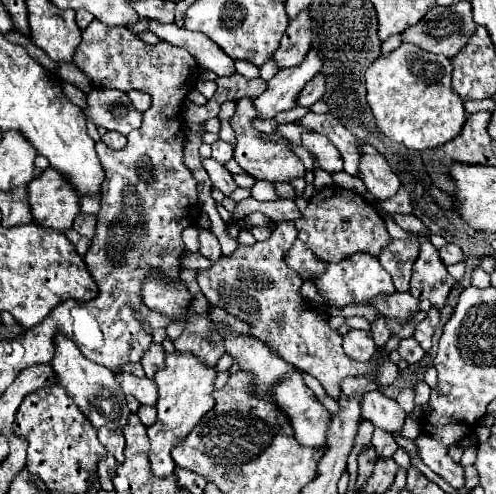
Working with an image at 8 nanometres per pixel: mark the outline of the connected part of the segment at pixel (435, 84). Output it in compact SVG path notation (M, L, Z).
M402 43L388 57L378 57L366 71L366 101L374 113L378 129L408 149L434 149L454 139L466 121L462 99L450 87L452 63L442 55L434 55Z

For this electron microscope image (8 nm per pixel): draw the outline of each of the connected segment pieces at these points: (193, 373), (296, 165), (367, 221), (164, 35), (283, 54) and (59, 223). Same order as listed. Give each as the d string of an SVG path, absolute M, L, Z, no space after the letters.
M172 353L166 355L166 367L158 371L154 377L158 385L158 419L154 425L148 427L150 437L150 467L156 477L168 477L174 471L174 459L172 449L180 439L186 439L186 435L196 427L196 423L214 407L212 391L214 391L214 379L216 369L204 367L200 359L196 359L190 353Z
M240 99L238 107L236 107L236 113L230 119L230 125L236 131L236 139L238 139L238 143L234 147L234 159L238 161L238 165L254 179L290 181L290 179L296 179L296 177L304 177L306 169L292 149L288 149L284 145L264 141L264 139L260 139L260 133L256 129L252 129L252 121L257 118L258 113L252 105L252 99Z
M338 185L320 189L308 201L308 207L302 211L302 217L294 221L294 225L298 229L298 239L324 263L338 263L358 251L380 255L380 251L392 241L380 213L362 195Z
M142 19L148 23L148 31L152 31L160 41L168 41L176 47L184 47L202 69L214 71L218 77L234 75L234 59L230 59L218 45L214 45L206 35L188 31L186 27L178 27L176 23L162 23L158 19Z
M306 9L296 19L290 21L280 41L280 47L276 49L272 59L276 61L278 69L288 69L300 65L308 51L310 51L310 15Z
M52 167L28 185L28 203L36 225L60 233L72 229L72 221L80 211L78 195L62 183L62 175L58 175Z

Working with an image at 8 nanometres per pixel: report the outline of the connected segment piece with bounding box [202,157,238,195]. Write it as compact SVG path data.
M212 157L210 159L204 159L202 161L202 167L208 171L208 175L210 175L210 179L212 179L212 185L218 189L218 191L222 191L224 195L232 195L234 191L236 191L236 181L232 179L232 175L230 175L230 171L224 167L224 165L220 165L218 161L214 161Z

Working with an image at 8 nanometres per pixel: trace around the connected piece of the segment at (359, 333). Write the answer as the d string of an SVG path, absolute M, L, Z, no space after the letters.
M350 329L344 337L344 353L356 361L368 361L374 355L376 347L370 337L370 331Z

